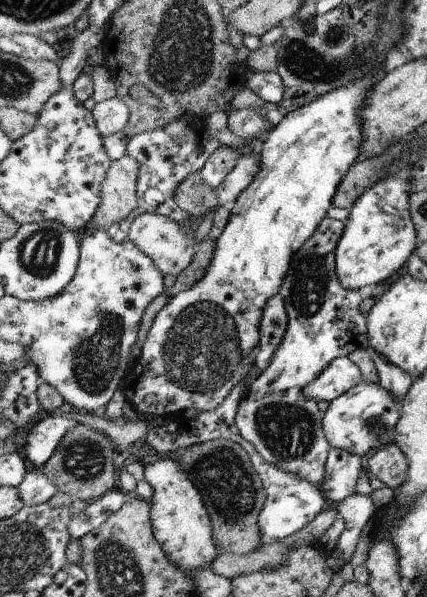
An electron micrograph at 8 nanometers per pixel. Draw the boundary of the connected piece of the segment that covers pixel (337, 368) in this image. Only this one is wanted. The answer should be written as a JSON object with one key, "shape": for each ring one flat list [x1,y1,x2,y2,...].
{"shape":[[339,357,329,364,313,383,304,387,303,392,304,395,315,397,315,400,326,405,361,382,359,367,348,357]]}

